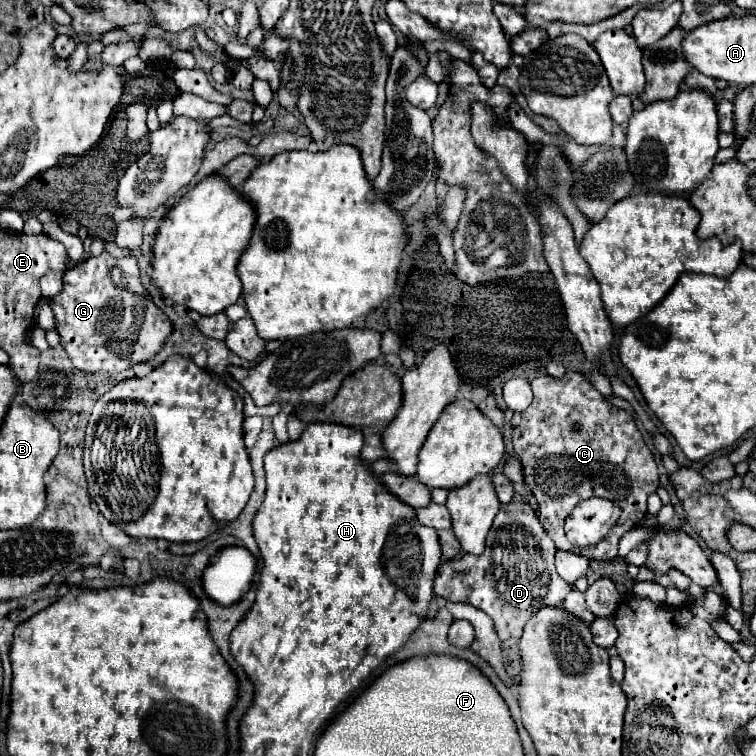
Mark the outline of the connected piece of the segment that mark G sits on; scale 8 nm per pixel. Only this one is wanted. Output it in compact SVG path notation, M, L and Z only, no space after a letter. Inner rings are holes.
M103 252L67 270L63 274L63 292L51 300L51 308L61 346L75 368L85 372L121 372L133 364L147 362L173 330L169 318L145 292L133 256L113 258Z

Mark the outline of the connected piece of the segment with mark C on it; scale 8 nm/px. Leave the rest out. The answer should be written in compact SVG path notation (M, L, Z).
M567 372L563 378L539 376L531 380L531 390L533 390L533 402L529 404L529 408L521 412L521 424L513 428L513 448L521 460L521 466L525 472L525 484L535 496L539 522L545 528L547 536L557 544L557 548L573 552L575 548L565 538L565 532L563 532L563 524L569 512L581 500L587 500L591 496L613 500L623 510L621 520L625 520L625 526L615 524L613 530L607 534L605 542L593 546L589 552L583 552L583 550L579 552L579 554L585 554L589 560L613 560L617 556L619 538L625 532L629 532L647 514L647 496L653 494L659 486L657 462L653 460L653 454L647 448L645 438L635 426L631 414L611 406L605 400L605 396L599 394L581 374Z

